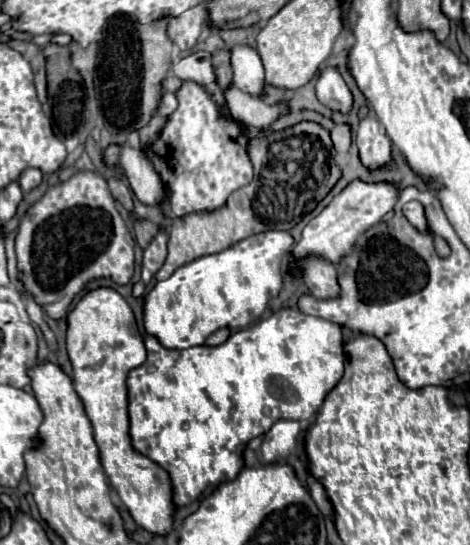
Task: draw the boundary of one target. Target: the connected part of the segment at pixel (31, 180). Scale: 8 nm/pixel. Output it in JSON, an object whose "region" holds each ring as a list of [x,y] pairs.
{"region":[[[28,168],[28,170],[22,172],[22,176],[20,176],[18,182],[20,182],[20,186],[22,186],[24,192],[28,192],[32,188],[38,188],[42,184],[42,172],[38,168]]]}

